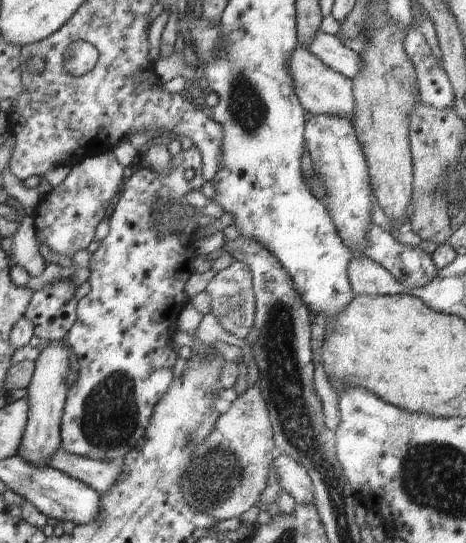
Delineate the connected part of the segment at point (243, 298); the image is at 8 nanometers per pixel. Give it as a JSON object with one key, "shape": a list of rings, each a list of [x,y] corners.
{"shape":[[[234,262],[209,281],[206,291],[211,299],[210,312],[220,320],[221,326],[237,338],[246,338],[255,320],[255,293],[250,268],[245,263]]]}

